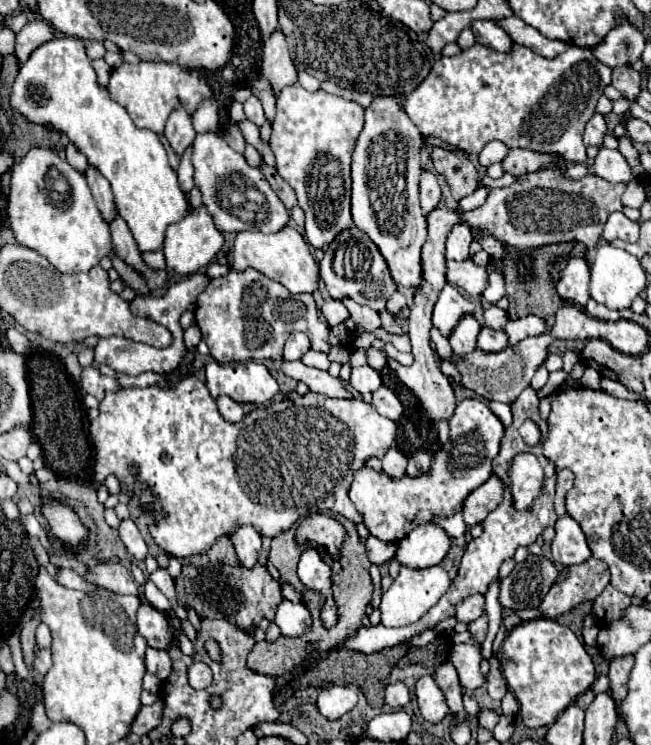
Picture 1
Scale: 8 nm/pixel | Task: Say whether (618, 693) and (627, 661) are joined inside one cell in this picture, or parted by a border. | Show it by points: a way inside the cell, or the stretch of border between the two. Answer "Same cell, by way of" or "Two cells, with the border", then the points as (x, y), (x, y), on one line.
Same cell, by way of (620, 677)

